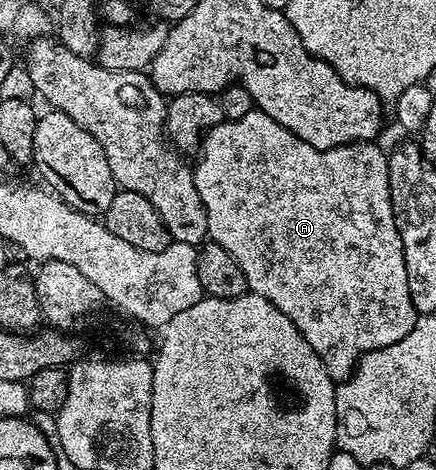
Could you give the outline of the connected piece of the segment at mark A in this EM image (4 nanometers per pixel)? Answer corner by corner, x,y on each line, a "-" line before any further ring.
260,109
249,111
242,119
229,121
224,119
217,127
204,133
201,148
198,150
199,162
193,165
197,192
205,205
208,216
208,233
210,240
216,241
233,259
237,259
237,267
245,271
245,279
250,292
261,295
261,299
269,299
281,315
285,315
305,335
305,343
317,351
321,363
325,363
325,371
329,371
336,383
342,383
356,370
356,365
367,352
377,348
388,347
397,343
412,331
416,320
413,299
409,295
409,275
405,271
405,255
401,235
397,231
397,223
393,219
393,203
389,195
389,167
387,153
375,141
355,141
352,145
342,145
332,149
318,149
305,139
297,139
293,131
281,127
277,119
269,119

